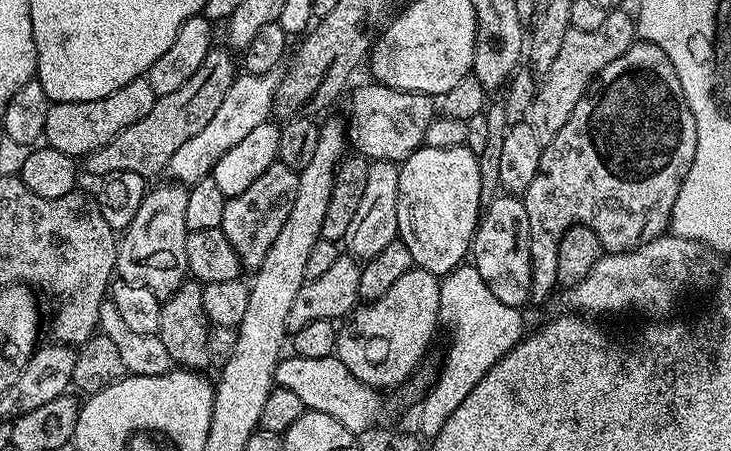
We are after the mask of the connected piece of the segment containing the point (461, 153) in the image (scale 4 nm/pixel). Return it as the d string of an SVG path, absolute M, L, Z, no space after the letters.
M421 146L399 165L398 174L398 238L410 250L413 265L443 278L465 263L472 246L472 235L480 223L482 205L480 162L477 153L462 148L429 148Z

